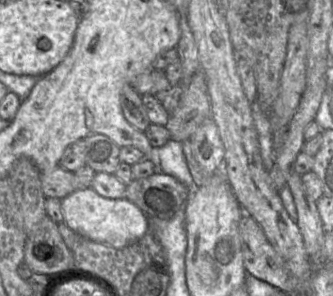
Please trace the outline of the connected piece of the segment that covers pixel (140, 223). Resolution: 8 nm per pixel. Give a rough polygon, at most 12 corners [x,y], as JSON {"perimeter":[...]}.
{"perimeter":[[91,187],[61,199],[77,234],[120,249],[149,231],[126,198]]}

